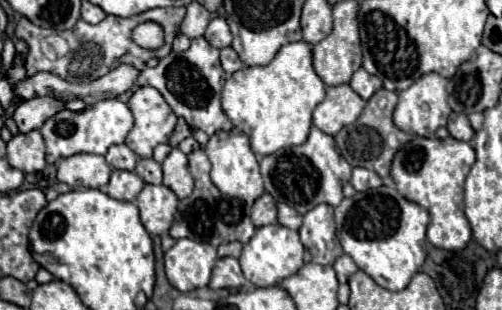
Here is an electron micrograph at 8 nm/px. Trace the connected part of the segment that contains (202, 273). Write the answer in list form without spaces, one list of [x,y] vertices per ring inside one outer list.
[[[179,239],[165,253],[165,273],[169,283],[181,293],[207,287],[217,249],[193,239]]]

